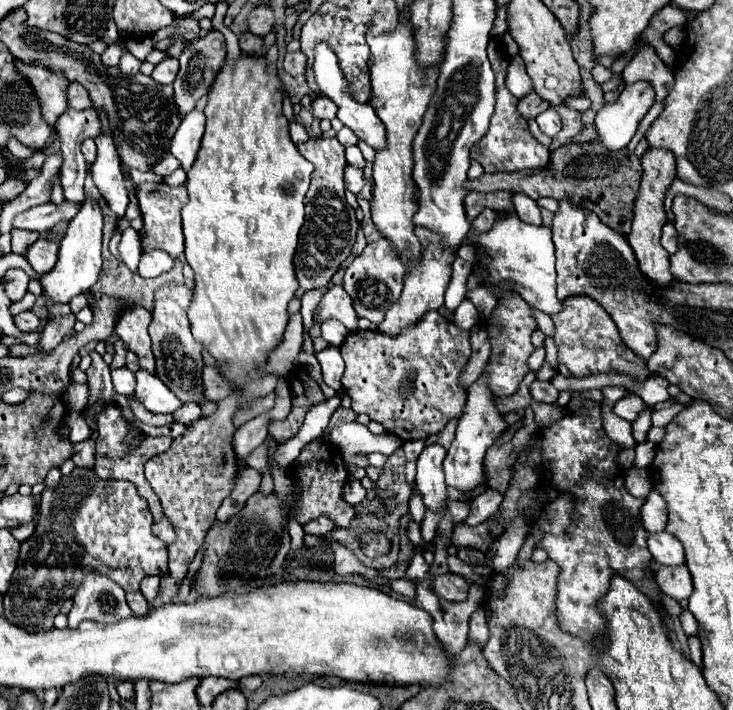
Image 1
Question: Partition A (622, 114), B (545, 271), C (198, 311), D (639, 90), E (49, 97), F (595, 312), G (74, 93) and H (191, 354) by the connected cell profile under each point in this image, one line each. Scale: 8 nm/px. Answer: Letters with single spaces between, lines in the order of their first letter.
A D
B
C
E
F
G
H

